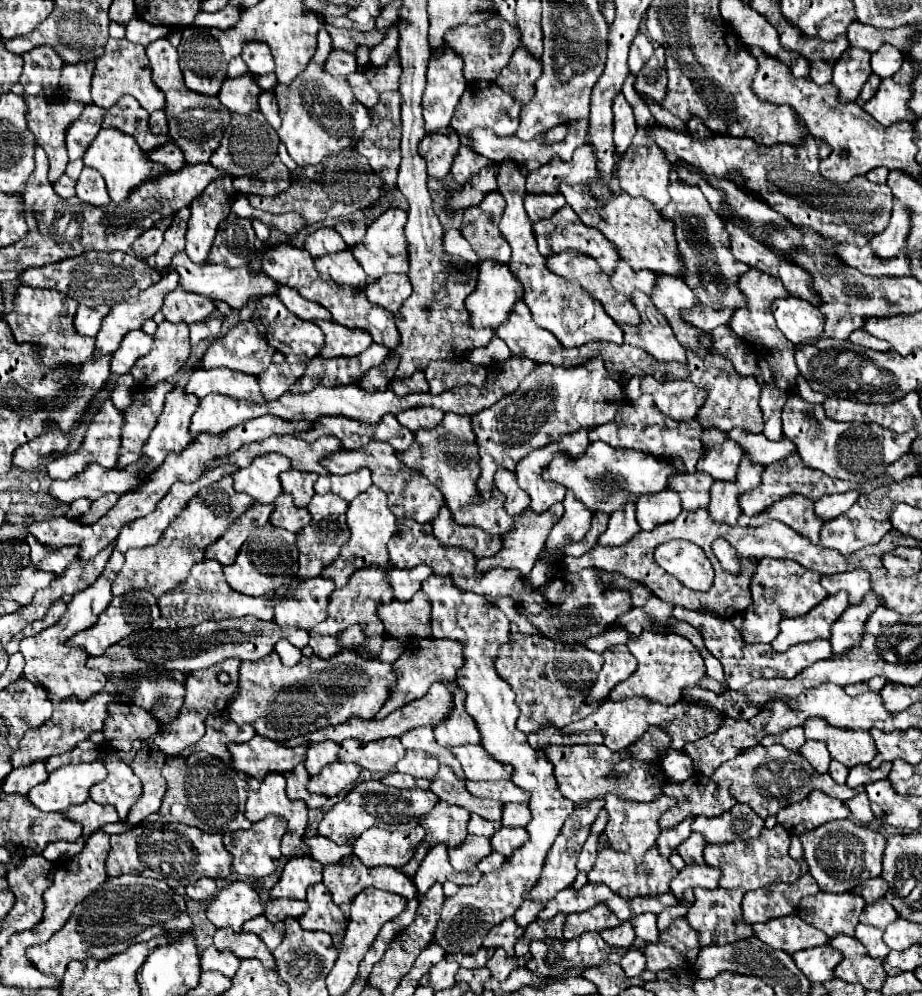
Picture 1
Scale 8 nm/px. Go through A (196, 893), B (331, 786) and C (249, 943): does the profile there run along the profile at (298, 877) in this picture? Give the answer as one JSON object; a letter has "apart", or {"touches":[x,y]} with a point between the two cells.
{"A":"apart","B":"apart","C":"apart"}

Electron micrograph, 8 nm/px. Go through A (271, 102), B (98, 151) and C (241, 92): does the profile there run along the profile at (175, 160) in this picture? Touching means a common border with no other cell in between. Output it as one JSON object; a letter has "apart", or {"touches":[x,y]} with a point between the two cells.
{"A":"apart","B":{"touches":[154,162]},"C":"apart"}

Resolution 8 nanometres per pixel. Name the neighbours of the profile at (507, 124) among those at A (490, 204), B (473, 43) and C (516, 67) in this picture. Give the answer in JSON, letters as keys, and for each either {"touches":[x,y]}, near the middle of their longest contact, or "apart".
{"A":"apart","B":{"touches":[481,79]},"C":{"touches":[506,94]}}

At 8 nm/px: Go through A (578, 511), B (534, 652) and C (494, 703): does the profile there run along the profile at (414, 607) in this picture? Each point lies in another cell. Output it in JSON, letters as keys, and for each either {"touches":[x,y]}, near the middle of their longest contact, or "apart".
{"A":"apart","B":"apart","C":{"touches":[429,610]}}

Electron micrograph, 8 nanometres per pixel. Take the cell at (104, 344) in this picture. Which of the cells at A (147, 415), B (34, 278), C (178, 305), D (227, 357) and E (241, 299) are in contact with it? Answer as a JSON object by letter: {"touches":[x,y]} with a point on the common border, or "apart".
{"A":"apart","B":{"touches":[139,293]},"C":{"touches":[167,295]},"D":"apart","E":{"touches":[177,272]}}

